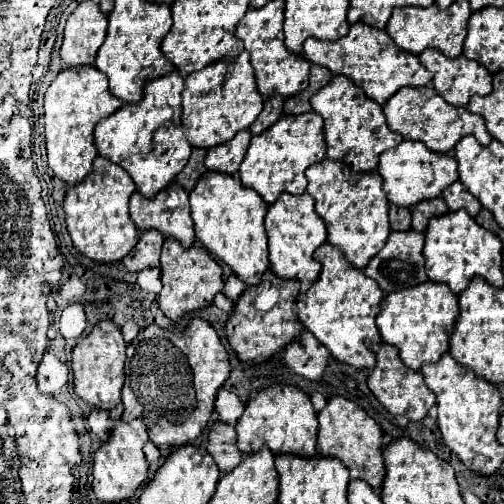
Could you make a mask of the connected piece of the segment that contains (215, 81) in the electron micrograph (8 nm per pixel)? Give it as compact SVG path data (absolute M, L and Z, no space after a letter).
M249 52L235 58L221 58L185 78L183 90L183 134L191 146L213 148L231 140L239 130L249 128L263 110L263 96L255 86L255 72Z

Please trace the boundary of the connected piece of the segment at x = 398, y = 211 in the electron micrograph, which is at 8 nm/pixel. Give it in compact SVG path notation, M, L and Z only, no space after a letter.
M389 206L389 220L393 230L409 230L411 228L411 210L409 208L397 208Z

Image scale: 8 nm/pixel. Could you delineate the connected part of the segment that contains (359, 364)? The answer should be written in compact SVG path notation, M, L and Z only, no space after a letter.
M323 242L317 250L315 250L315 260L321 262L321 274L319 278L309 286L307 292L299 294L297 296L297 302L295 302L295 308L297 308L297 316L299 320L303 322L303 326L313 332L313 336L323 344L327 346L327 350L333 354L333 358L337 358L339 362L345 362L345 364L351 364L355 368L373 368L375 364L375 352L371 348L365 346L365 340L369 342L381 342L381 336L377 332L377 326L375 326L375 316L377 316L377 308L379 308L379 302L383 300L383 292L379 288L379 284L375 280L371 280L369 276L363 274L363 270L359 268L353 268L349 264L349 260L345 260L345 256L329 242Z

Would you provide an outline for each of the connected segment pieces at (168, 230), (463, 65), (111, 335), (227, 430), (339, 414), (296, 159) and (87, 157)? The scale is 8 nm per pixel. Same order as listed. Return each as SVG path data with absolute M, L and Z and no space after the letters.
M175 182L157 192L155 198L145 198L139 192L133 192L129 214L139 230L157 228L163 236L171 236L185 246L191 246L195 240L187 192Z
M435 48L419 54L421 64L433 74L433 88L451 106L467 106L473 94L487 96L491 92L491 74L477 60L465 56L447 58Z
M101 320L93 332L79 338L73 346L71 370L75 378L75 394L89 406L113 410L121 400L121 386L125 380L125 340L121 330L111 320Z
M217 420L209 430L207 450L223 474L231 472L233 466L237 466L239 460L243 458L243 454L237 450L235 428L221 420Z
M331 396L327 400L327 406L319 412L319 452L337 456L343 460L343 464L349 468L351 478L365 480L371 488L379 488L385 476L383 466L383 432L379 424L353 400L347 400L343 396Z
M315 112L299 116L281 116L271 128L251 138L251 146L241 162L239 178L245 186L257 190L261 198L271 204L281 192L303 194L307 188L305 170L325 158L327 144L323 132L323 118Z
M71 66L57 74L57 78L45 92L47 156L49 156L49 168L55 172L57 178L73 186L93 170L91 164L97 156L97 148L93 142L93 128L99 120L119 110L121 104L123 100L115 98L109 92L105 74L101 74L95 66Z

